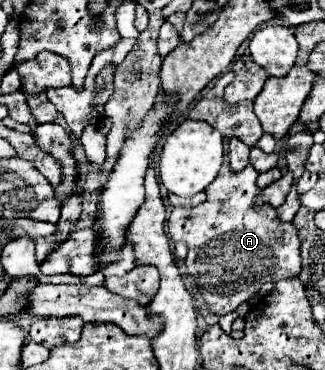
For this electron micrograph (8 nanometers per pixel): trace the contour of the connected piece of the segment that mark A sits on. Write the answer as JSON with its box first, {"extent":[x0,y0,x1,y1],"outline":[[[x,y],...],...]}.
{"extent":[167,137,301,315],"outline":[[[229,137],[223,139],[224,143],[224,161],[219,175],[215,181],[207,187],[207,201],[197,205],[197,207],[175,207],[171,211],[171,217],[167,221],[169,225],[169,237],[179,243],[185,241],[189,245],[189,255],[185,259],[187,271],[191,277],[195,277],[201,283],[201,295],[207,303],[207,307],[217,313],[217,315],[227,315],[235,311],[243,301],[251,299],[263,283],[267,281],[277,281],[277,273],[281,269],[281,279],[297,277],[301,273],[301,255],[299,255],[299,235],[293,223],[283,223],[279,215],[275,213],[273,207],[261,207],[253,209],[253,201],[259,195],[259,187],[255,185],[257,171],[253,167],[245,167],[243,171],[233,171],[229,165]]]}

